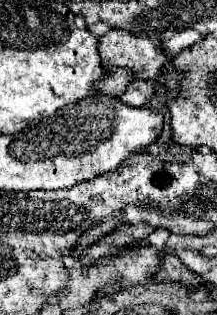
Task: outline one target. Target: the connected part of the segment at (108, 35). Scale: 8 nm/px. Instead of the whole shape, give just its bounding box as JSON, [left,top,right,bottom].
[99,30,167,80]

